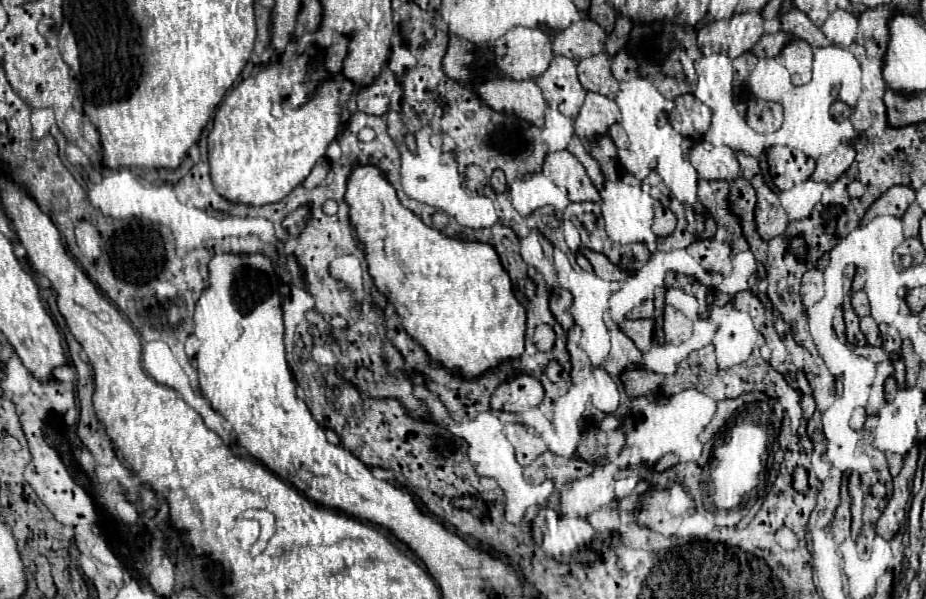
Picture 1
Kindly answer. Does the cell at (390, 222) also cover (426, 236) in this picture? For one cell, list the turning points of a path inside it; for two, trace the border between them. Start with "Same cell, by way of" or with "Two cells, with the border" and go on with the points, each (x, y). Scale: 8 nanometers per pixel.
Same cell, by way of (411, 240)

